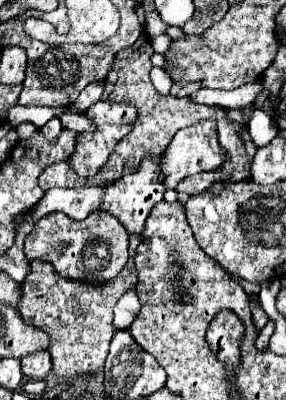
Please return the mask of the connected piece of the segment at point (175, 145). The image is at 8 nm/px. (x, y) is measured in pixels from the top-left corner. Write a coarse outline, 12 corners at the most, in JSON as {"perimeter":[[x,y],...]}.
{"perimeter":[[216,121],[180,129],[162,155],[164,185],[222,165]]}

